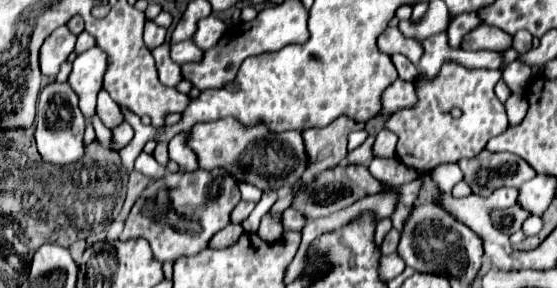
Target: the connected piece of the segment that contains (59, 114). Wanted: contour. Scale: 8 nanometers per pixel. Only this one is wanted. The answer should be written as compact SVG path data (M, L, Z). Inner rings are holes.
M52 82L42 88L38 96L38 112L36 112L36 144L42 160L52 166L66 166L84 156L84 116L78 108L78 96L68 86L68 82L58 84Z

